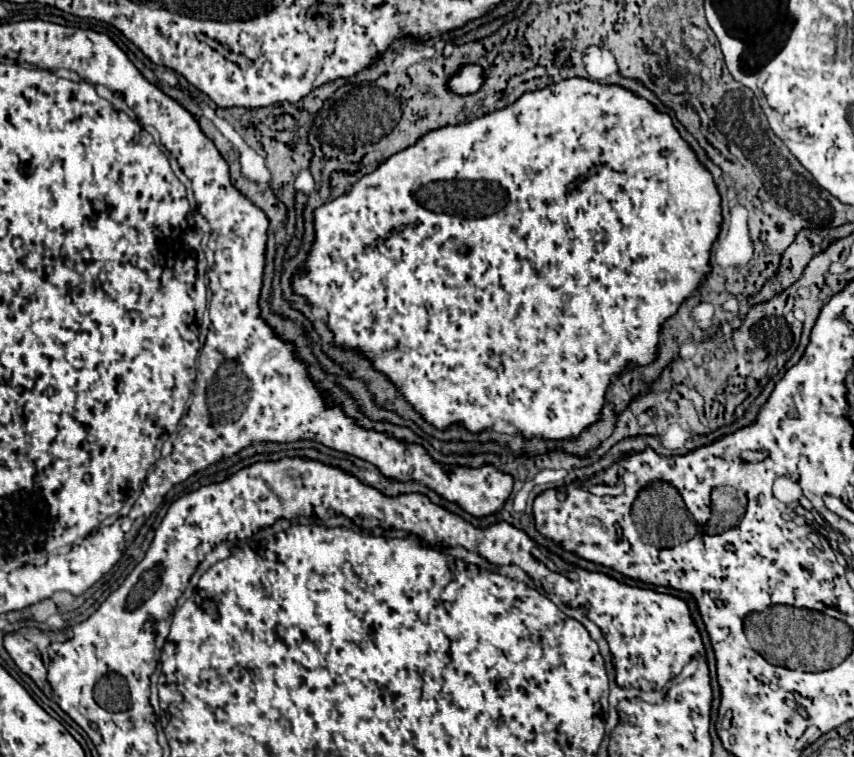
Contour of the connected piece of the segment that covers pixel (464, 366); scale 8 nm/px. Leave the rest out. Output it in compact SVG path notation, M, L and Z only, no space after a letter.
M568 78L556 84L550 84L546 88L534 90L534 92L524 92L516 102L512 102L506 108L488 112L476 120L470 120L466 124L456 124L456 126L442 126L436 130L426 132L422 138L416 140L416 144L408 146L406 150L396 152L394 156L390 156L388 160L384 160L374 172L362 176L348 192L344 192L342 196L334 198L330 204L322 204L314 210L314 242L312 248L308 252L308 260L298 268L298 272L292 276L292 290L302 296L310 308L326 308L328 310L328 330L332 332L332 342L338 348L352 348L358 350L364 358L370 360L372 368L382 372L388 382L394 384L396 392L434 428L438 430L446 430L450 426L462 426L464 430L478 434L484 430L494 428L496 420L504 420L508 424L512 424L518 434L526 440L532 438L542 438L542 440L572 440L578 438L586 428L590 428L592 424L596 424L602 418L602 408L606 404L606 390L612 382L612 378L620 376L624 372L626 366L648 366L658 358L658 338L660 338L660 330L664 326L664 322L674 316L680 308L680 304L690 298L700 284L704 282L704 278L710 274L712 266L710 266L710 250L712 244L716 242L718 234L720 234L720 226L722 226L722 206L720 206L722 198L720 192L714 184L714 178L710 174L708 168L704 168L704 164L700 164L696 152L690 148L690 144L680 136L680 132L676 130L672 116L668 112L660 112L654 108L654 104L650 104L648 100L636 96L634 92L616 86L616 84L600 84L600 82L592 82L588 78Z

